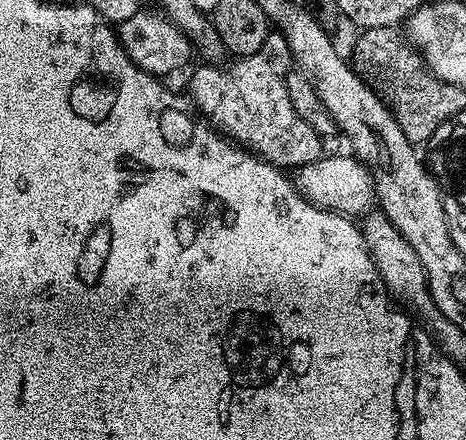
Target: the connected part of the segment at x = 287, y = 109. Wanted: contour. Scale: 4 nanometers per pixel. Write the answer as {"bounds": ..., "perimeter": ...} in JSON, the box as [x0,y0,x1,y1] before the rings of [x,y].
{"bounds":[190,33,325,169],"perimeter":[[[278,33],[269,34],[265,37],[265,45],[261,49],[257,49],[257,53],[236,58],[234,62],[235,68],[231,71],[233,78],[263,79],[263,103],[261,100],[255,99],[253,92],[242,91],[237,80],[226,79],[221,68],[199,67],[191,79],[192,93],[190,92],[198,114],[202,115],[220,135],[230,139],[238,146],[247,148],[251,154],[259,156],[266,163],[272,163],[274,167],[298,169],[301,165],[309,165],[313,161],[322,159],[325,154],[324,136],[318,135],[313,129],[313,125],[307,125],[297,115],[297,109],[294,108],[293,101],[290,100],[287,77],[293,70],[293,58],[285,37]]]}

